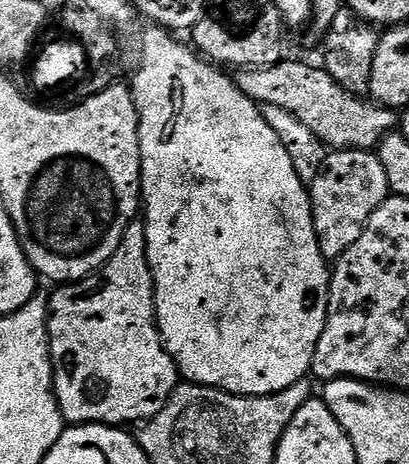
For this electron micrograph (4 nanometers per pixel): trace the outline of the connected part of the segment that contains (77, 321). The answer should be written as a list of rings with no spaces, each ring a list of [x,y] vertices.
[[[142,220],[132,221],[131,226],[125,231],[117,251],[103,265],[97,273],[83,277],[80,281],[63,283],[58,286],[55,294],[50,294],[47,302],[47,344],[51,347],[51,372],[55,383],[55,398],[59,409],[63,413],[64,422],[71,425],[131,425],[134,421],[146,423],[158,415],[167,406],[167,400],[180,384],[181,378],[175,360],[167,354],[163,345],[163,336],[159,333],[159,324],[155,322],[155,281],[151,278],[151,268],[147,262],[147,226]]]

